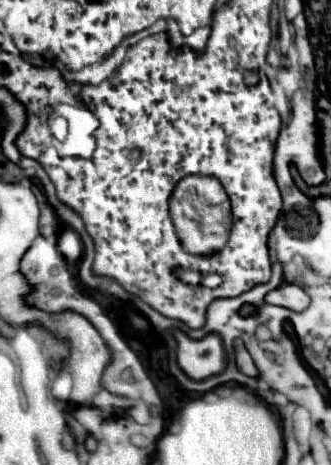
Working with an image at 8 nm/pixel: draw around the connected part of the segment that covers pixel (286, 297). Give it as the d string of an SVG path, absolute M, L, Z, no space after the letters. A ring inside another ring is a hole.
M283 283L279 289L271 291L265 297L265 301L269 305L279 305L279 307L285 307L285 309L295 312L301 312L309 305L309 297L299 285L287 285L287 283Z

